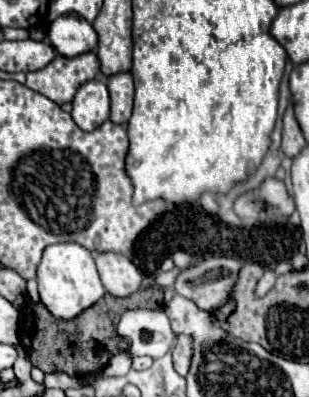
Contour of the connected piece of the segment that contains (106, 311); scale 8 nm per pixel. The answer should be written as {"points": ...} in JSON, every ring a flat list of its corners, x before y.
{"points":[[105,294,99,302,83,310,73,320,59,320,55,318,41,302,27,304,21,308,21,346,27,350,29,360,33,366,41,368,43,372,65,372,69,376,89,374,93,372,93,364,99,356,115,356,125,350,125,340,117,338,117,318,123,312,123,304,119,298]]}

